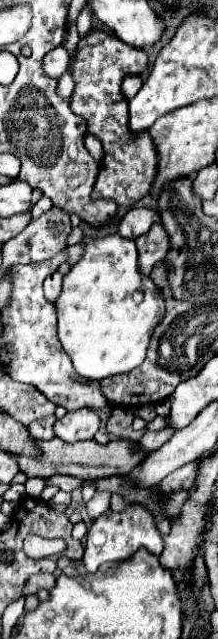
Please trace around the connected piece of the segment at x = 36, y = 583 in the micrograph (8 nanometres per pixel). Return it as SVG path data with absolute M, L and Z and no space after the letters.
M47 573L47 575L33 575L25 587L23 587L23 597L27 595L35 595L39 589L51 589L55 585L55 575L53 573Z

